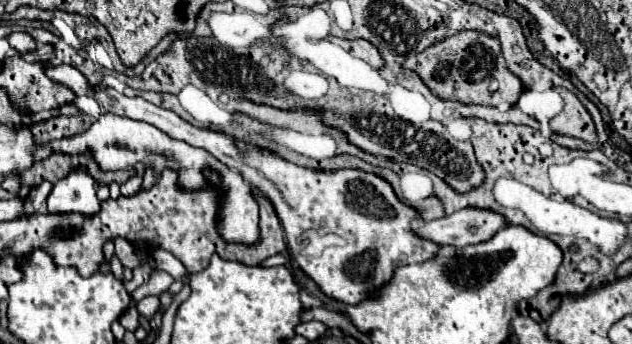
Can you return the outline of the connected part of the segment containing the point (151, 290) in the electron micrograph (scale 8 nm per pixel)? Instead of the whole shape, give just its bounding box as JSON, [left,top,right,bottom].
[135,271,173,301]

